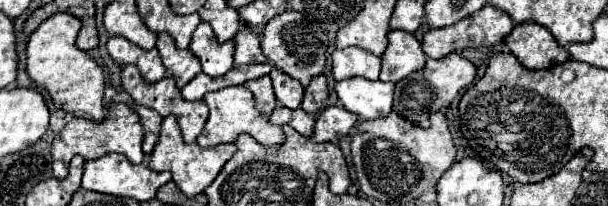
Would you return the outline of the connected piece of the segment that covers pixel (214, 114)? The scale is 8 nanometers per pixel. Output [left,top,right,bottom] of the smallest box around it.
[197,85,285,147]

